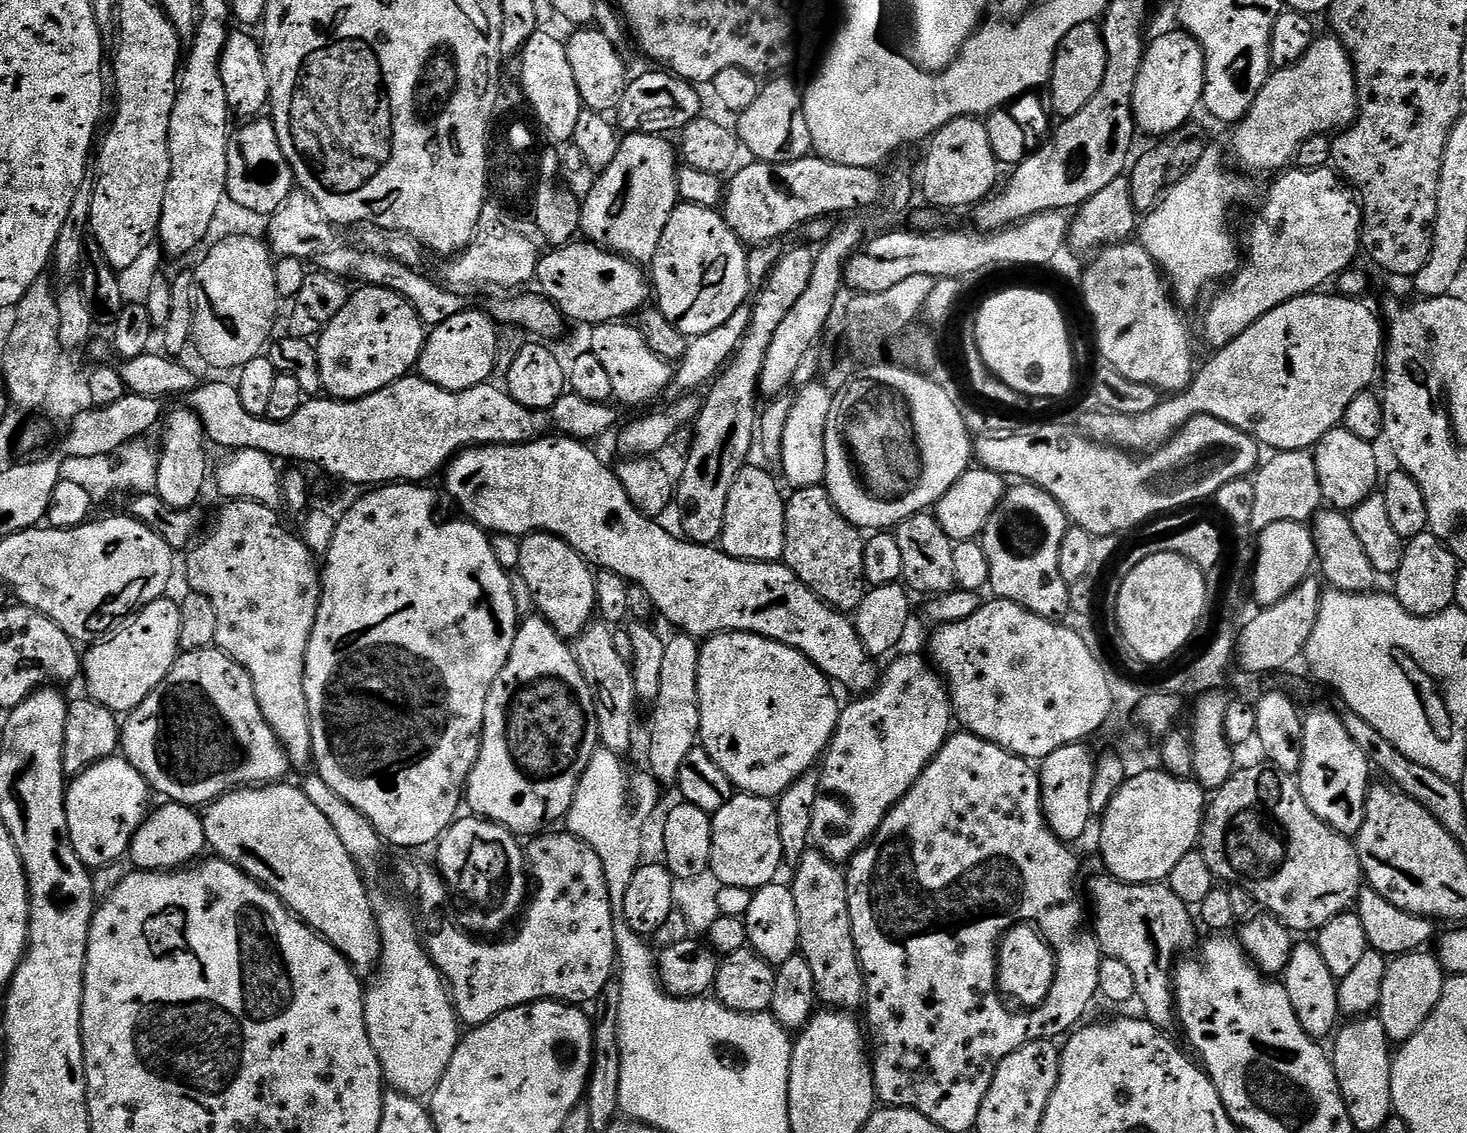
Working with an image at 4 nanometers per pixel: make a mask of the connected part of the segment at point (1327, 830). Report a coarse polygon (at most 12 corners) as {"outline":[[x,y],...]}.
{"outline":[[1241,767],[1198,848],[1293,933],[1349,911],[1356,845],[1299,783]]}

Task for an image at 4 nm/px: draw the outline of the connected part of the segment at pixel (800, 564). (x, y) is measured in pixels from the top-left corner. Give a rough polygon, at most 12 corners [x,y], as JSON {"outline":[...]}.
{"outline":[[827,488],[784,506],[783,563],[820,600],[855,613],[865,533]]}

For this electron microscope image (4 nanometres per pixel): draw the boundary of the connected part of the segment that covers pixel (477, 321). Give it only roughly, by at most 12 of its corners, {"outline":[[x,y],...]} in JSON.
{"outline":[[465,310],[427,333],[418,374],[461,392],[491,381],[498,325]]}

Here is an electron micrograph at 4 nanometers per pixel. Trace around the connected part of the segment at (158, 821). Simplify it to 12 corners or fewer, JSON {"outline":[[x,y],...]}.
{"outline":[[153,807],[128,848],[145,872],[167,872],[205,855],[201,813]]}

